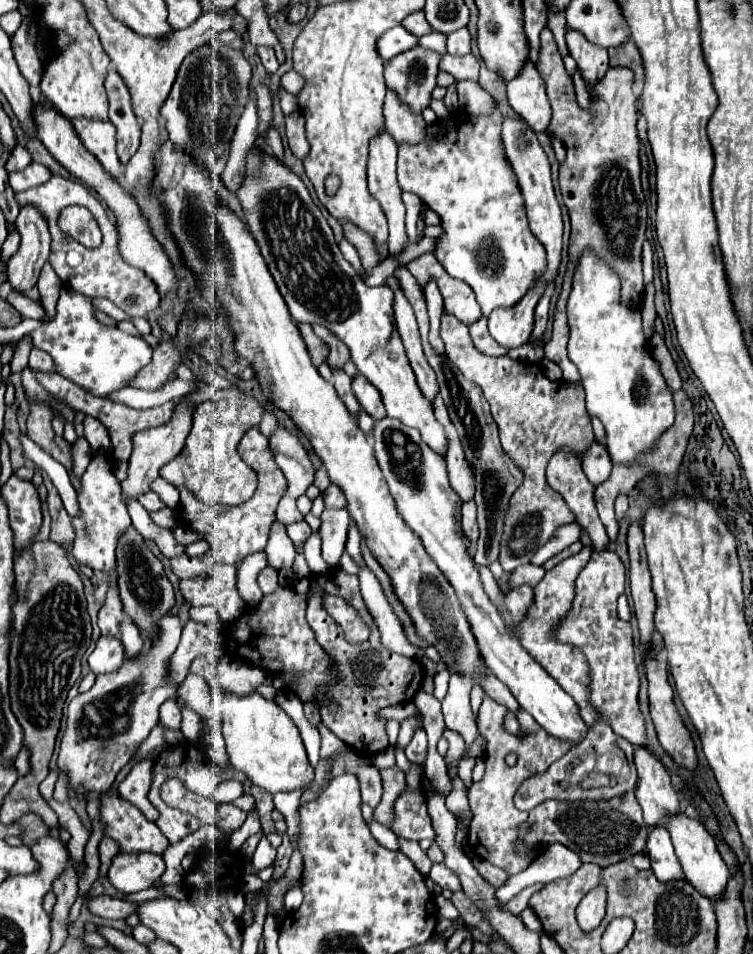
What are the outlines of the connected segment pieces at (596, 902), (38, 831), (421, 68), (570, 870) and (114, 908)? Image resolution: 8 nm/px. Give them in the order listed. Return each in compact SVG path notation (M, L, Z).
M604 884L592 890L576 908L576 919L582 930L594 930L600 926L606 912L607 892Z
M24 814L24 818L20 818L20 822L18 822L22 828L24 828L24 838L22 838L22 842L24 844L32 844L32 842L36 842L40 836L46 836L48 834L48 826L40 820L40 816L36 816L36 814Z
M414 46L406 52L400 52L398 56L394 56L386 68L384 68L384 78L386 78L386 86L392 88L400 98L404 98L404 102L416 112L420 114L420 110L424 106L430 104L430 108L436 112L438 118L446 118L450 115L450 111L444 106L442 100L432 100L432 90L436 86L436 74L438 74L438 62L440 62L440 54L434 50L426 50L422 46Z
M560 844L548 846L542 854L534 858L534 862L526 870L522 870L516 876L510 876L508 882L496 890L496 898L500 898L500 902L508 902L526 886L532 886L536 882L548 884L574 874L580 868L580 864L580 858L576 858L572 850L564 850L564 846Z
M98 896L88 902L90 912L102 916L102 918L128 918L136 910L136 902L126 902L126 900L116 900L110 896Z

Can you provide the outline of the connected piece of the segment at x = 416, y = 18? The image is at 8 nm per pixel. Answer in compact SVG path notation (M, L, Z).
M418 10L418 12L414 12L410 18L406 18L406 20L402 22L402 26L404 26L406 30L410 30L410 32L418 32L418 36L424 36L424 34L430 34L430 32L432 32L432 28L428 28L428 22L426 22L422 10Z

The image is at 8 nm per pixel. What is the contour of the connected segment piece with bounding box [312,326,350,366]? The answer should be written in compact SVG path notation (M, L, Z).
M312 326L316 336L320 336L328 346L330 346L330 364L332 366L344 366L348 360L350 360L350 354L348 354L348 348L344 346L344 342L340 342L332 332L328 332L324 326Z

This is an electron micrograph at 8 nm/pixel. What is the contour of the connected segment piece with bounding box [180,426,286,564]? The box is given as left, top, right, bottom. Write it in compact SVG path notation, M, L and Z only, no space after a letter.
M252 426L242 436L240 444L238 444L238 454L258 476L256 494L248 502L244 502L240 506L206 506L192 492L188 492L188 490L180 492L182 520L188 528L202 534L202 538L210 544L210 550L206 552L206 560L210 560L210 562L236 564L244 556L263 550L267 545L270 526L276 520L276 506L286 490L284 474L274 464L272 454L268 452L268 440L260 432L258 426Z

